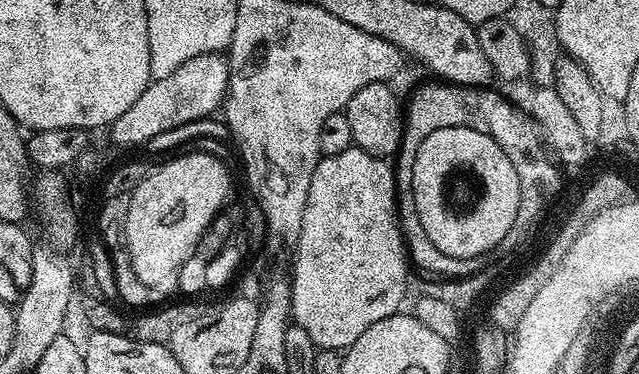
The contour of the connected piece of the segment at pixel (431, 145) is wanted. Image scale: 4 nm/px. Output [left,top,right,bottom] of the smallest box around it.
[413,126,519,256]

